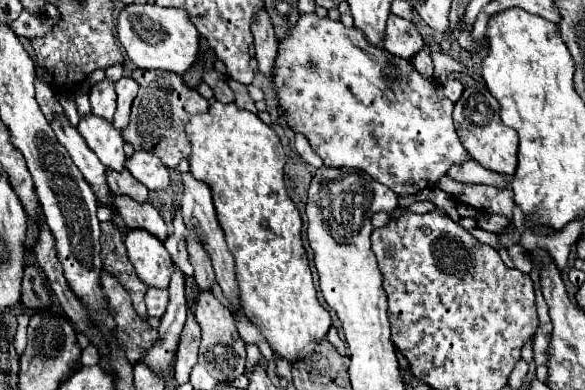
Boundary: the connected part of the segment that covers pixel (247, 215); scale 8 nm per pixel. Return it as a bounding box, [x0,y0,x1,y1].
[185,101,331,361]

